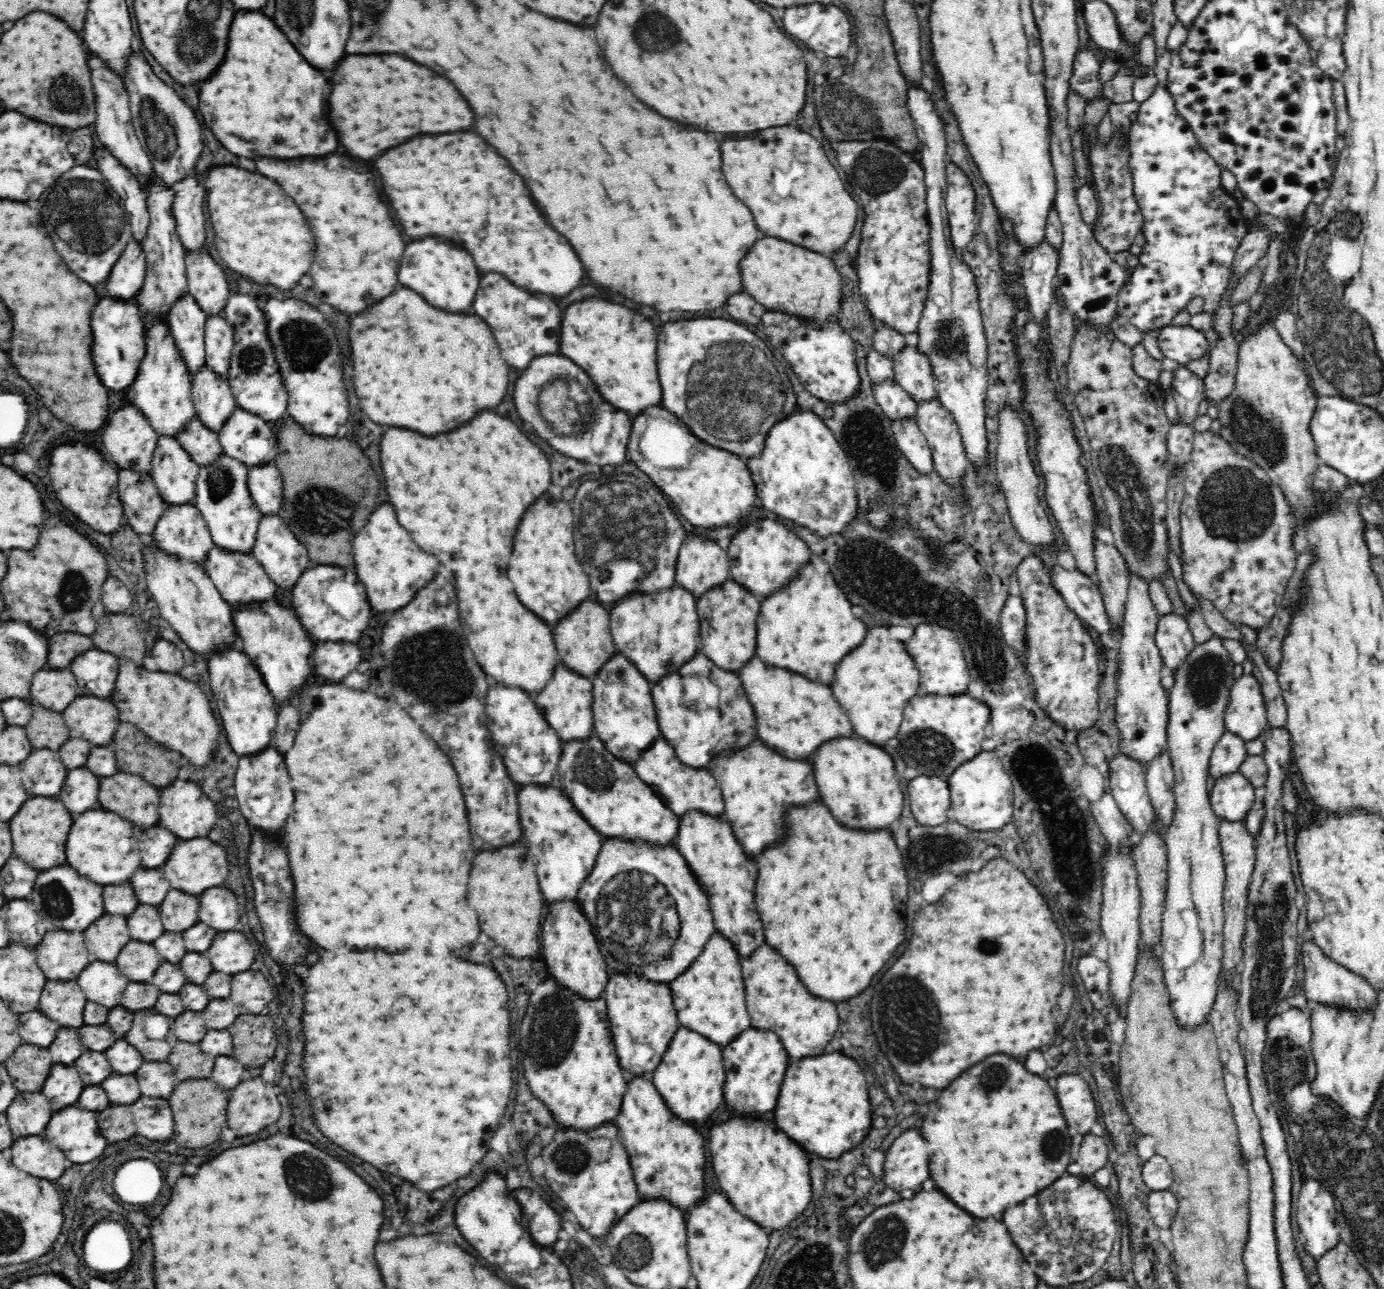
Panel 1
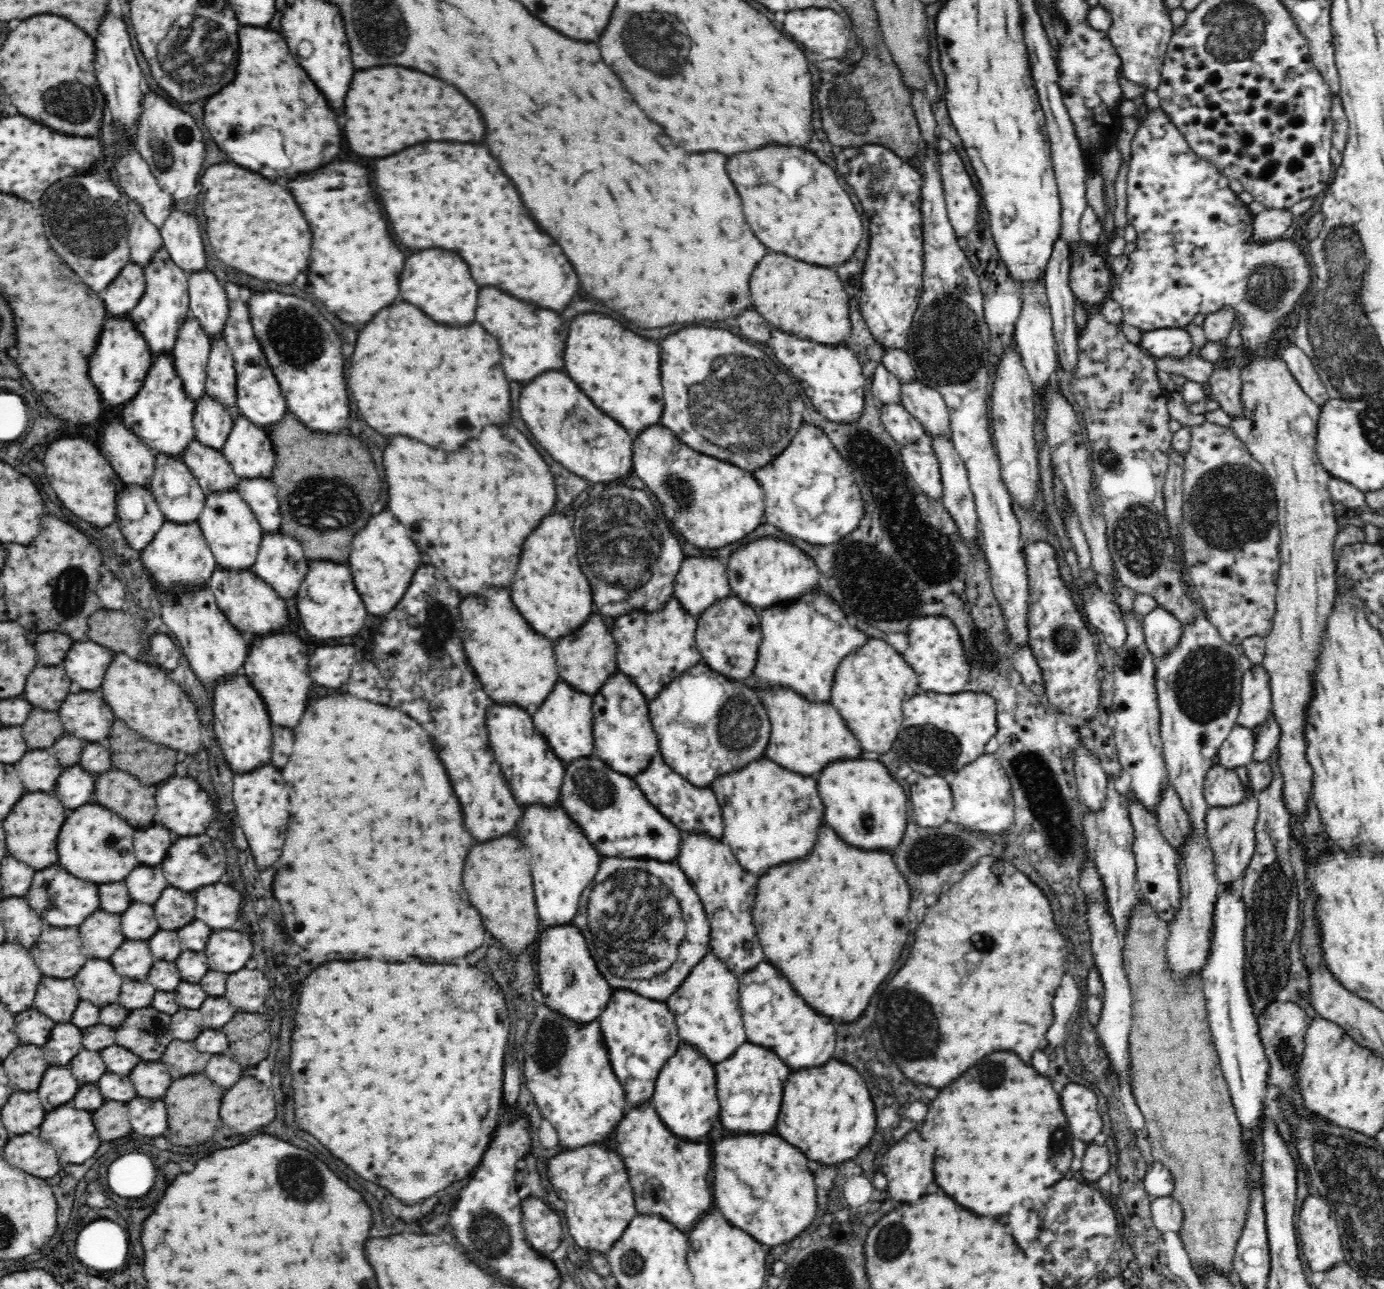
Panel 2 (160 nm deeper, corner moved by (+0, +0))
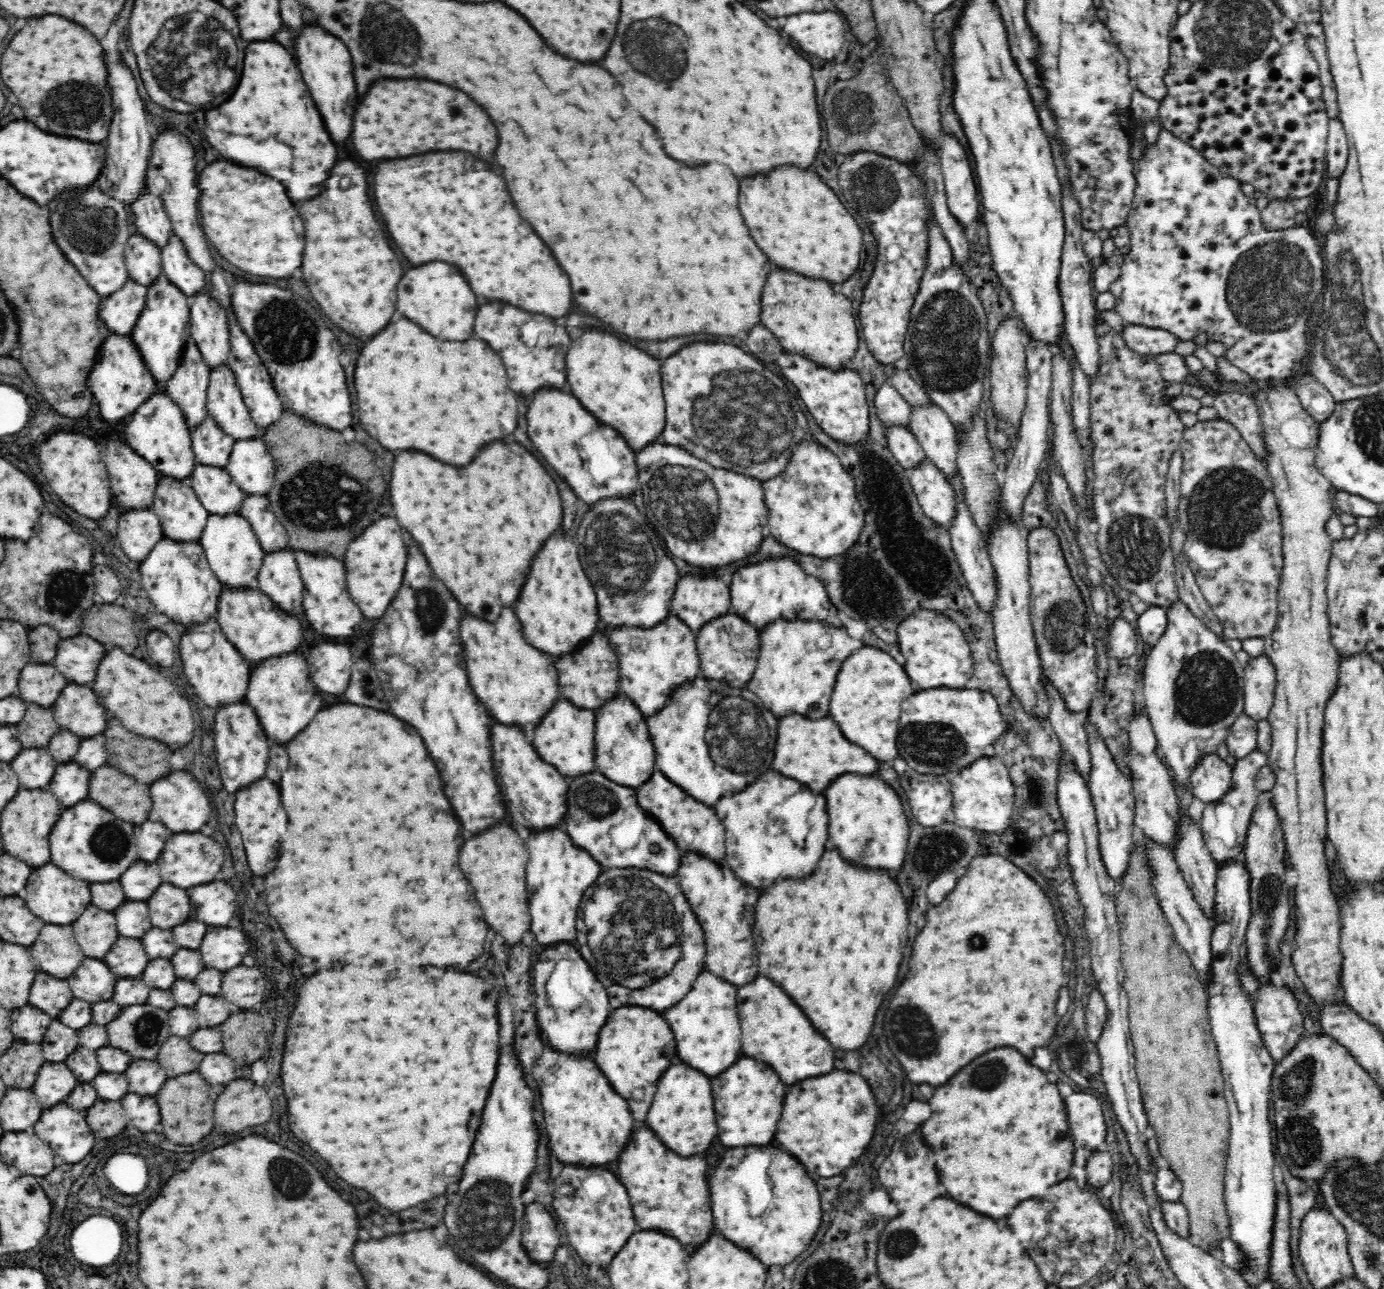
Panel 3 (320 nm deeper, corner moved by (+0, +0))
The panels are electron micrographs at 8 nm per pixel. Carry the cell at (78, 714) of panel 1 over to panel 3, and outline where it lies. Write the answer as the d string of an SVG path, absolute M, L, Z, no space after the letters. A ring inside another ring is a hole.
M70 684L52 704L58 724L78 736L96 736L106 728L106 710L90 686Z

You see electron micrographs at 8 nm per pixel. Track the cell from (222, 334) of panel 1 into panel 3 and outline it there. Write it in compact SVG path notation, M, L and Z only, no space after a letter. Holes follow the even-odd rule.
M227 365L210 371L207 412L214 425L224 434L230 435L234 442L261 436L262 428L251 419L240 387Z

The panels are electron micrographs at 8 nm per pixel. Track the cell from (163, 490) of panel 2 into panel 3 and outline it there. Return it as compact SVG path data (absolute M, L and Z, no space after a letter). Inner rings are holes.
M160 477L158 481L151 509L160 519L162 536L168 540L180 541L180 543L198 543L201 540L209 514L189 482L188 479L178 481L172 477Z

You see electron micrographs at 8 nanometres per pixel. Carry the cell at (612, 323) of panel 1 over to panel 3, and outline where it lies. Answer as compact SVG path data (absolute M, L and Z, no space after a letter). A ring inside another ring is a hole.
M586 330L578 340L572 342L572 348L566 356L568 368L567 384L576 399L588 408L588 412L596 416L600 422L616 429L624 437L627 446L634 452L660 441L665 427L665 396L660 384L660 362L646 352L634 348L628 342L618 340L612 334L604 334L598 330Z

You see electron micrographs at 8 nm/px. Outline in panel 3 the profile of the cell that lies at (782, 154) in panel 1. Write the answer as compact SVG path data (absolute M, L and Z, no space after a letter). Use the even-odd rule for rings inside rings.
M778 168L766 176L742 178L740 211L756 244L784 270L836 284L852 276L860 264L860 228L812 168Z

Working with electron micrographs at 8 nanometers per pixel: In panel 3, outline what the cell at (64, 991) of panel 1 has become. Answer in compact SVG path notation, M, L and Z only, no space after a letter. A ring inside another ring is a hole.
M37 972L30 986L29 1004L55 1018L72 1002L67 979Z

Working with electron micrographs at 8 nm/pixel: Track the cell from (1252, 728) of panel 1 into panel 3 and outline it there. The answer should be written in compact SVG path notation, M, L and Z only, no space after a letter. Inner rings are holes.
M1269 656L1251 657L1244 671L1244 704L1246 713L1256 721L1268 718L1273 705L1277 676Z

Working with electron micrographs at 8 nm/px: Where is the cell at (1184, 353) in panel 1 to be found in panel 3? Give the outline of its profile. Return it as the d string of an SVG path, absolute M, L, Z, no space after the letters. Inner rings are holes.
M1126 322L1120 335L1128 349L1141 355L1156 356L1164 352L1173 352L1179 342L1177 336L1170 332Z

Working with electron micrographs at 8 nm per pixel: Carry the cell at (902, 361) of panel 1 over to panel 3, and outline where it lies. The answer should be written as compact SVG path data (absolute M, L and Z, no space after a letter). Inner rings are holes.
M932 402L927 407L918 407L912 411L910 415L910 424L908 426L914 439L920 443L926 459L930 459L930 463L938 467L944 477L948 479L953 477L957 472L957 444L956 444L956 428L950 417Z

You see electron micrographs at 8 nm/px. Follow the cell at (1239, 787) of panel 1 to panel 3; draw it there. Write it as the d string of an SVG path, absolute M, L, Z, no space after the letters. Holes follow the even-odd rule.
M1216 752L1204 754L1190 772L1190 791L1202 802L1215 803L1232 788L1232 767Z

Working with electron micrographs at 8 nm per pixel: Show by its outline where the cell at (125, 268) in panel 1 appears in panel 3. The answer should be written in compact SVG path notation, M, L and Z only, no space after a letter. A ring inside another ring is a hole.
M129 278L118 292L104 297L100 304L100 318L114 334L131 336L146 299L147 288Z

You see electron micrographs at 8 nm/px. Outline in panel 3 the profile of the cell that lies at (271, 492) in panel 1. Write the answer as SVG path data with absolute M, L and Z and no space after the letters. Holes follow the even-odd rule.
M246 496L240 514L252 525L264 554L285 551L289 548L287 530L271 511L267 496Z

